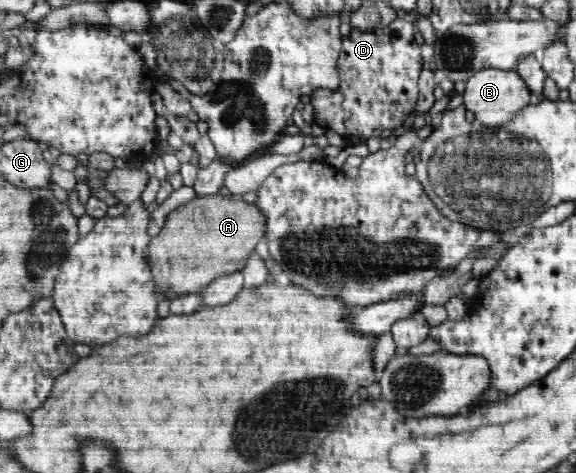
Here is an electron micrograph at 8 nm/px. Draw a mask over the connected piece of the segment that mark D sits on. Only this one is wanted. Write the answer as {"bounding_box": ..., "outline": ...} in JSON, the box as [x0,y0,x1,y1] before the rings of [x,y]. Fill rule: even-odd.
{"bounding_box":[310,16,422,144],"outline":[[[399,16],[387,27],[362,30],[351,29],[348,36],[342,36],[341,51],[337,59],[337,73],[340,86],[335,90],[317,89],[310,95],[310,103],[314,107],[315,122],[325,129],[333,129],[343,138],[352,139],[352,144],[367,138],[378,138],[387,129],[397,129],[403,126],[407,116],[416,109],[419,95],[418,77],[422,70],[421,48],[415,42],[413,22]]]}

